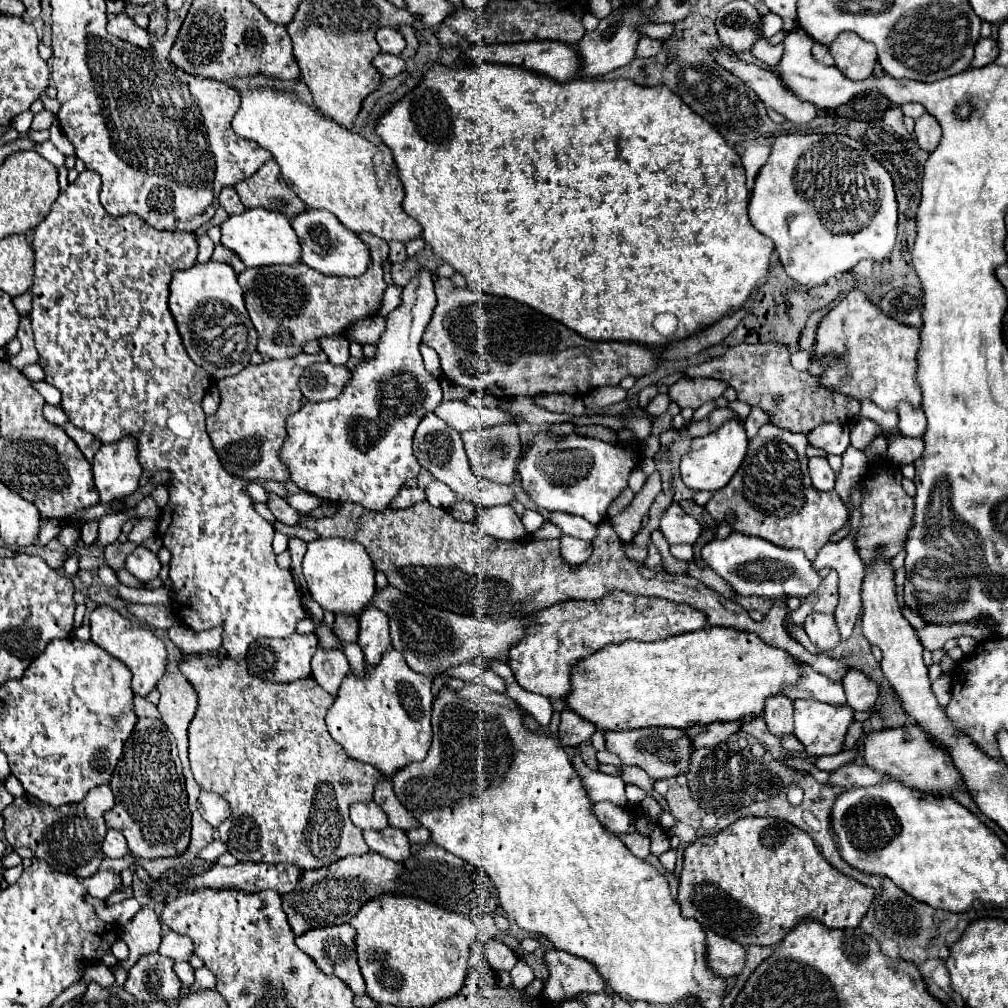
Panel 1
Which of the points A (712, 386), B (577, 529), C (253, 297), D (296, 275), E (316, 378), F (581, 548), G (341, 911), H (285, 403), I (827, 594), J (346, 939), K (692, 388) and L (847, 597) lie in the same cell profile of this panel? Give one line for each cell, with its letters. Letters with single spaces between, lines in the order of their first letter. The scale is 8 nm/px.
A K
B
C D
E
F
G
H
I
J
L

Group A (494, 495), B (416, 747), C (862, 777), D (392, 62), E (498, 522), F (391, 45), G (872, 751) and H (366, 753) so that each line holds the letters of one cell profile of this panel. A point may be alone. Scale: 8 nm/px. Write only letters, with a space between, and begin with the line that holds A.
A
B H
C
D
E
F
G

